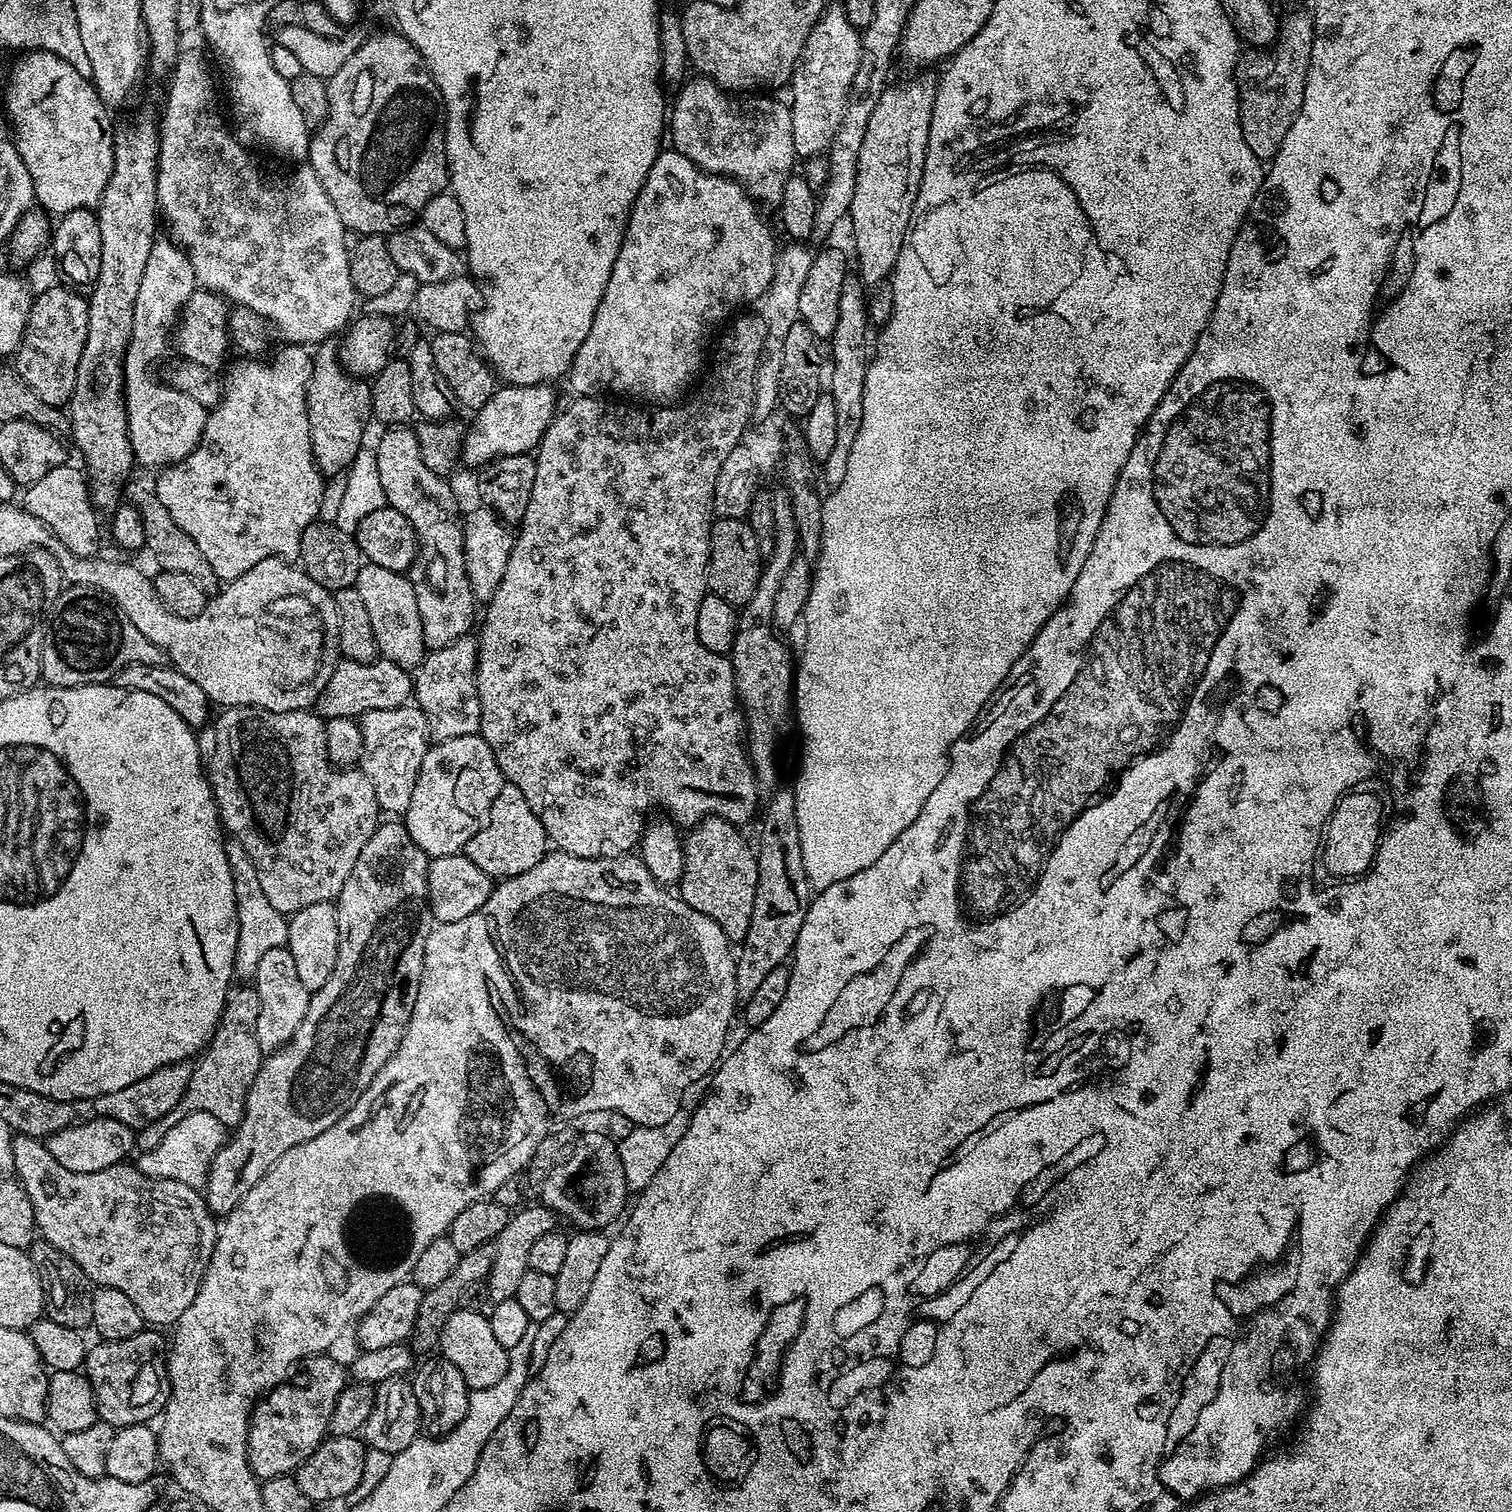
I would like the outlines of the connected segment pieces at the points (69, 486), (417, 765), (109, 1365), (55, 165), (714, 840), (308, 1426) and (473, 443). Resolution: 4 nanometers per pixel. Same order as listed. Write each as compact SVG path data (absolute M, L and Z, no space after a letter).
M66 462L38 482L27 485L22 501L22 507L40 519L62 542L73 551L74 555L94 556L100 548L100 524L96 521L97 511L90 499L90 486L86 476L79 467L71 468L71 463Z
M405 706L394 710L370 710L359 717L361 730L362 771L374 782L374 792L378 794L381 813L398 812L404 814L410 806L415 783L422 770L423 756L430 747L428 723L422 710L415 706Z
M145 1330L130 1338L100 1340L84 1353L82 1371L94 1390L97 1417L111 1428L148 1424L152 1419L155 1421L168 1404L168 1366L162 1351L166 1340L156 1332L159 1331Z
M28 50L21 56L24 57L8 76L3 111L8 117L18 154L22 162L26 162L26 170L30 170L36 191L35 203L56 218L65 216L70 210L95 209L114 170L114 123L108 117L109 109L96 93L91 79L78 74L68 62L62 62L58 54Z
M708 816L691 825L692 832L683 837L684 873L678 885L678 895L691 908L714 918L728 939L743 940L750 930L750 914L754 914L754 894L758 890L758 862L753 845L744 841L737 825L720 816Z
M321 1354L308 1357L303 1368L304 1377L301 1378L300 1384L292 1384L293 1382L279 1384L267 1396L257 1400L256 1407L252 1410L252 1419L248 1422L248 1465L256 1479L261 1482L295 1473L301 1464L312 1457L316 1447L329 1435L334 1406L346 1387L345 1365L340 1365L332 1354Z
M535 384L526 388L500 386L494 395L475 413L472 425L464 433L463 463L473 470L489 464L499 456L523 456L539 448L544 431L558 411L552 384Z

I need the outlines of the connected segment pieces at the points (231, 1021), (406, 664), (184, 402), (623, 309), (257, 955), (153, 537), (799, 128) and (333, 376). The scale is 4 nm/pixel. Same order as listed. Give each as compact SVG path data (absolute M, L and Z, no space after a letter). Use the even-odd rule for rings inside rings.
M255 986L233 987L228 993L228 1001L224 1004L224 1013L220 1015L220 1024L216 1033L202 1055L195 1061L190 1078L190 1086L186 1086L186 1094L166 1118L158 1118L158 1122L150 1122L150 1126L136 1132L136 1148L140 1152L149 1152L166 1138L173 1126L178 1126L182 1118L192 1112L209 1112L224 1123L225 1129L235 1129L242 1122L246 1098L254 1078L262 1063L262 1053L258 1046L258 990Z
M366 562L360 567L354 586L362 596L366 610L369 611L370 626L374 631L380 656L409 670L418 668L428 649L422 634L417 598L407 575Z
M157 238L152 242L150 259L146 262L146 270L142 270L142 283L138 285L138 298L134 298L134 322L132 333L128 339L128 349L124 355L124 405L126 406L126 418L128 419L128 433L132 443L132 455L135 463L140 464L141 469L163 470L173 464L184 460L193 452L202 438L202 430L208 421L208 412L194 398L188 394L182 394L171 388L169 384L158 379L158 368L152 363L160 360L170 352L170 333L174 325L181 319L182 313L192 293L197 291L194 266L190 266L190 258L184 249L171 238Z
M675 150L661 151L654 166L650 166L650 174L632 207L626 234L622 238L622 246L618 250L618 258L610 274L610 282L606 282L606 294L602 294L602 302L598 302L598 314L594 314L594 326L590 326L586 342L582 342L571 368L566 373L566 380L572 383L576 396L595 396L603 393L605 388L608 391L605 393L608 394L621 392L624 396L641 396L642 399L649 400L644 402L652 406L668 406L685 395L683 392L687 390L692 375L699 370L700 363L704 360L704 347L707 346L712 331L714 336L717 329L729 319L728 308L736 308L739 304L751 305L766 290L766 286L770 286L770 278L774 278L778 243L776 244L775 238L772 237L771 226L756 213L756 208L758 209L757 201L753 200L736 180L703 172L697 164L690 162L690 158Z
M229 839L226 843L226 858L230 862L230 874L234 874L234 898L238 906L238 946L236 947L235 975L241 981L253 979L258 970L258 962L269 950L283 948L288 942L288 916L274 910L262 894L262 886L258 886L258 870L254 870L254 862L250 862L250 854L237 840Z
M150 474L135 475L129 479L124 487L125 499L138 510L142 518L143 530L146 533L145 549L149 551L158 562L161 571L187 574L190 578L199 581L205 593L209 596L219 591L220 581L214 574L213 567L198 549L198 544L170 517L169 510L156 495L156 479Z
M829 3L818 18L814 30L810 30L810 38L806 38L800 61L790 81L792 129L797 157L807 158L827 153L842 120L854 74L858 74L861 51L861 33L846 18L843 3Z
M325 342L315 349L312 357L312 373L308 383L308 421L310 422L310 438L312 453L316 465L325 477L332 478L347 473L355 460L355 456L365 447L364 427L372 420L372 389L367 379L352 376L340 365L340 353L337 345Z

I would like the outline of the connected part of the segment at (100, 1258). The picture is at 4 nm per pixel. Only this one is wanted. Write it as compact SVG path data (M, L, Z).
M13 1135L12 1164L15 1179L23 1184L26 1194L34 1206L34 1218L36 1219L39 1235L46 1242L58 1246L58 1250L62 1250L70 1258L74 1258L74 1262L78 1262L78 1266L82 1266L82 1270L87 1274L93 1285L122 1290L122 1294L126 1294L126 1298L130 1298L130 1302L134 1302L134 1306L138 1306L138 1314L142 1314L144 1321L152 1326L160 1326L156 1324L175 1325L176 1321L182 1318L182 1314L186 1314L190 1302L194 1302L194 1294L198 1294L210 1258L214 1254L214 1246L218 1235L217 1217L213 1216L212 1211L208 1208L208 1203L205 1202L203 1195L197 1189L186 1186L182 1182L150 1178L138 1171L135 1163L132 1162L106 1166L106 1170L94 1170L90 1174L71 1172L66 1170L66 1166L61 1166L58 1163L58 1158L54 1158L54 1154L50 1154L47 1143L35 1136Z

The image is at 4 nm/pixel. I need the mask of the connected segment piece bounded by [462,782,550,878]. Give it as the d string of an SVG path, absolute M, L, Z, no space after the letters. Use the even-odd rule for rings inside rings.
M505 782L501 793L494 798L488 824L482 826L482 830L466 842L462 852L487 876L507 878L526 874L534 866L538 866L549 848L548 831L542 826L538 814L530 810L530 802L526 802L526 797L522 790L518 790L518 786Z

